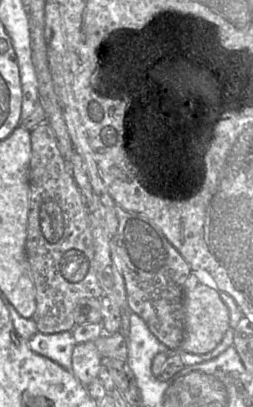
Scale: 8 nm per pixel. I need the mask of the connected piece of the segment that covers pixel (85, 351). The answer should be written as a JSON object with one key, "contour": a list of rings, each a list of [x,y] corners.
{"contour":[[[93,341],[77,343],[72,352],[71,372],[86,387],[99,379],[102,356]]]}

